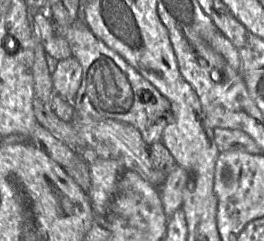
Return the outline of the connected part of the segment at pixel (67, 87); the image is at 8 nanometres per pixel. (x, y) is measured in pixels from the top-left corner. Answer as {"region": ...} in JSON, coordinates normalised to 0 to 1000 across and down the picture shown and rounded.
{"region":[[[265,232],[220,257],[197,340],[205,386],[277,419],[311,336],[311,274],[299,253]]]}

